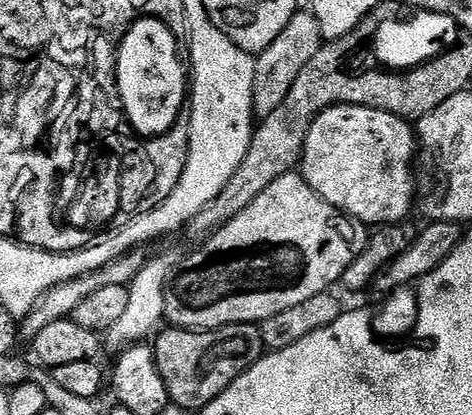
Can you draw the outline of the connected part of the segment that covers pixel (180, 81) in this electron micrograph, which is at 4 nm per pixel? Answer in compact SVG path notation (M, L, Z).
M143 17L143 19L137 19L133 29L125 28L125 30L120 30L120 32L121 37L117 39L117 45L115 45L115 49L113 49L113 63L120 65L118 85L121 88L119 90L119 103L121 103L121 107L119 107L119 109L129 116L129 121L133 121L133 125L136 126L138 130L145 131L145 133L155 133L155 135L166 135L169 130L175 129L175 125L177 125L179 119L184 118L185 108L189 103L189 71L185 66L184 60L183 63L179 60L180 40L170 31L169 25L167 25L165 21L159 20L157 17Z

